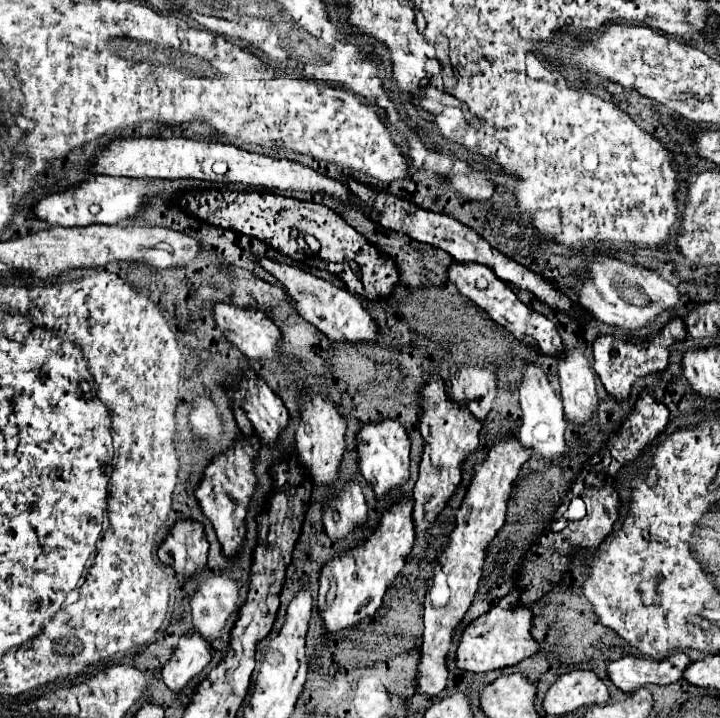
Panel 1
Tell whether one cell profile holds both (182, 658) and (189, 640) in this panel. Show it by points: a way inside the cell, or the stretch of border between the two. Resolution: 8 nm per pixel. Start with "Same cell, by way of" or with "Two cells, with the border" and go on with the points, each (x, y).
Same cell, by way of (189, 650)

